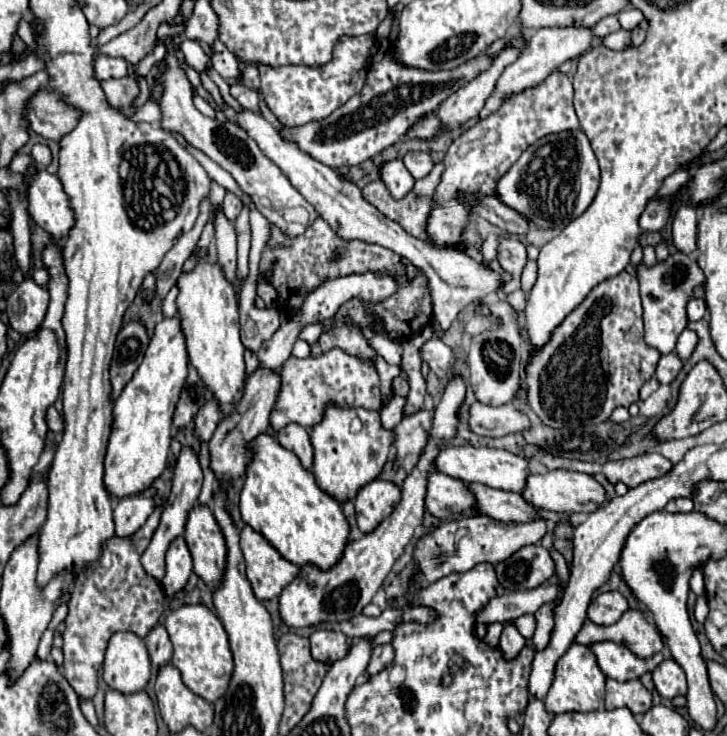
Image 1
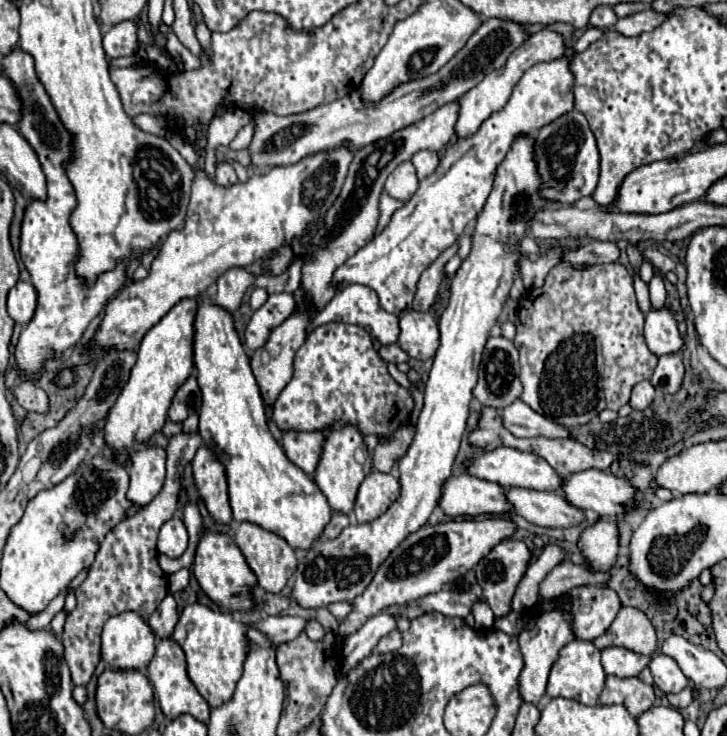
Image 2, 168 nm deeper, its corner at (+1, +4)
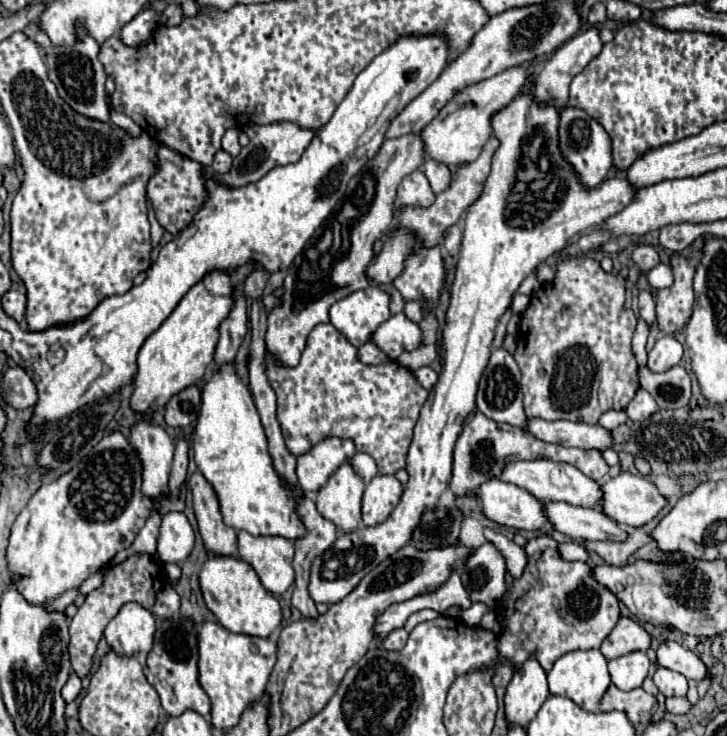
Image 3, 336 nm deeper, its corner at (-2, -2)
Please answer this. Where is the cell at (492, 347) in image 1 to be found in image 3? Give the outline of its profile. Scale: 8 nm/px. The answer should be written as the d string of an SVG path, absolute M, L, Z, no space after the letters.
M493 349L489 365L479 381L479 391L477 391L477 409L491 417L493 421L503 421L509 425L523 427L527 417L523 413L523 395L521 395L521 373L519 367L513 359L513 355L505 349Z

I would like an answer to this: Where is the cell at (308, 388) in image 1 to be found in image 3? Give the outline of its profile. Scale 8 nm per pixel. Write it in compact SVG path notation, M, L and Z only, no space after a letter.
M325 323L317 325L311 331L297 367L287 369L283 365L273 365L273 359L267 355L267 377L277 393L277 419L281 423L287 449L293 455L307 453L325 437L343 437L351 439L361 453L369 453L377 461L381 475L393 475L395 471L405 467L413 427L419 417L421 405L429 395L429 391L417 383L415 375L407 367L399 365L397 361L387 365L361 363L357 357L357 347L353 347L331 323Z

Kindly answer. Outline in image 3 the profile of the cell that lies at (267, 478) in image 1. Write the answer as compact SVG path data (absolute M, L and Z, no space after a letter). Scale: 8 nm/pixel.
M221 365L217 373L211 375L211 379L203 387L203 405L201 405L201 415L197 421L197 427L193 431L193 451L195 451L195 463L199 471L209 479L213 485L219 503L221 503L221 513L225 525L241 531L245 529L251 535L277 535L285 537L291 541L297 541L307 535L307 529L301 521L301 515L297 513L297 505L303 499L301 487L289 485L273 467L273 459L267 449L267 437L261 427L261 419L253 401L253 395L249 387L241 381L237 375L235 365Z

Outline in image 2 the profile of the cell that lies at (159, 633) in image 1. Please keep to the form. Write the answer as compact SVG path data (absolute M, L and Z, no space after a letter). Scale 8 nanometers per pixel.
M166 595L164 601L156 607L156 611L148 617L148 625L158 637L170 637L174 631L174 625L178 623L178 609L172 595Z

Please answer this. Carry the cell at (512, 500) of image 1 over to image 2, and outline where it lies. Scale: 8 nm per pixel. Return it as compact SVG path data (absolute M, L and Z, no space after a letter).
M508 489L506 497L518 515L540 527L574 527L586 519L584 511L570 505L560 493Z

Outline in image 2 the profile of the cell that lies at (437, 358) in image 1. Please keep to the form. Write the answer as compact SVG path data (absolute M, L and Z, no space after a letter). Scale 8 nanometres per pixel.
M406 311L398 319L398 327L398 347L402 347L408 357L420 361L434 357L436 347L440 345L440 333L432 313Z

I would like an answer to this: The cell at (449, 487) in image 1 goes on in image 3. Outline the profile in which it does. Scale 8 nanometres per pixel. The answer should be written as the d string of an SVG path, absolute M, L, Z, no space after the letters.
M493 477L479 487L477 497L481 501L483 515L499 525L529 531L551 527L545 517L543 503L517 485Z

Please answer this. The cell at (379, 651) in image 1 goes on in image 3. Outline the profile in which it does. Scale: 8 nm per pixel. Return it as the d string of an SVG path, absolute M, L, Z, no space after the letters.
M395 629L383 641L383 649L387 649L387 651L399 651L399 649L403 649L405 643L407 643L407 631L405 629Z

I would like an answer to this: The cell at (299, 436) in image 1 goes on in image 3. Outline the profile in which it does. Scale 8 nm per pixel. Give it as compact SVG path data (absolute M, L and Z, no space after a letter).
M327 437L313 445L307 453L297 457L297 479L299 487L307 491L319 491L335 469L357 453L355 443L349 439Z

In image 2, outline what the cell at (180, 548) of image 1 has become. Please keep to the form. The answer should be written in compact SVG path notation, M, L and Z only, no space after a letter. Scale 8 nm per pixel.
M174 515L168 519L158 533L158 553L168 555L168 557L180 557L186 551L188 545L188 533L186 527L180 519L180 515Z

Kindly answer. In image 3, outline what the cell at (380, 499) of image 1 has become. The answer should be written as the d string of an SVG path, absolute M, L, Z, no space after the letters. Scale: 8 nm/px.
M377 475L363 493L363 523L379 525L397 507L403 495L401 483L393 475Z

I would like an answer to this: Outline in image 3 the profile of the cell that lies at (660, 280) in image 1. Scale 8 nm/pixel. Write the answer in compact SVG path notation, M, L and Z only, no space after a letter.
M663 335L657 339L655 347L649 351L647 367L655 373L661 373L677 365L681 357L683 357L683 345L673 335Z

